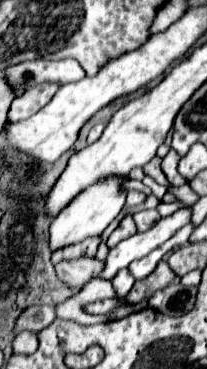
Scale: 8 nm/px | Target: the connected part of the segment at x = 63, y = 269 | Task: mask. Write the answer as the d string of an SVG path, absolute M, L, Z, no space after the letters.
M88 257L64 260L64 262L58 262L54 266L56 274L60 276L60 280L66 282L68 286L76 286L76 288L86 286L90 280L98 277L103 267L104 261Z

